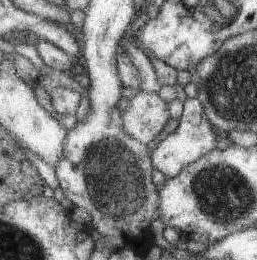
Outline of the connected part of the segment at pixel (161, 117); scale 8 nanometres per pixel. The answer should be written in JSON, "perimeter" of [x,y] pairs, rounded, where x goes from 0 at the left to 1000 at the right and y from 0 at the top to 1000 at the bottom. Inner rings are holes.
{"perimeter":[[[541,354],[502,385],[479,438],[479,500],[556,554],[591,565],[658,469],[650,396],[599,354]]]}

